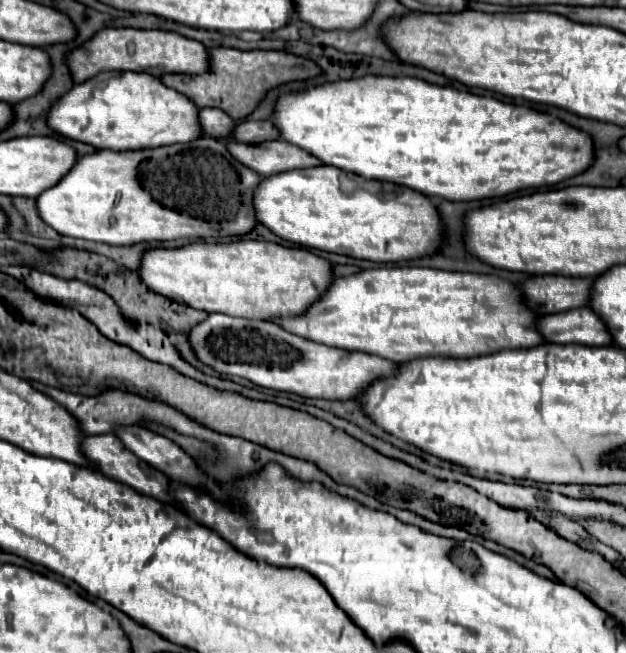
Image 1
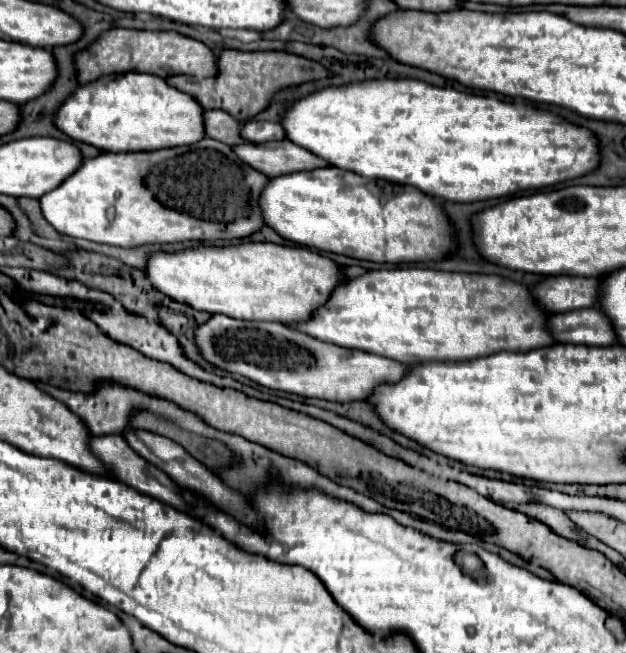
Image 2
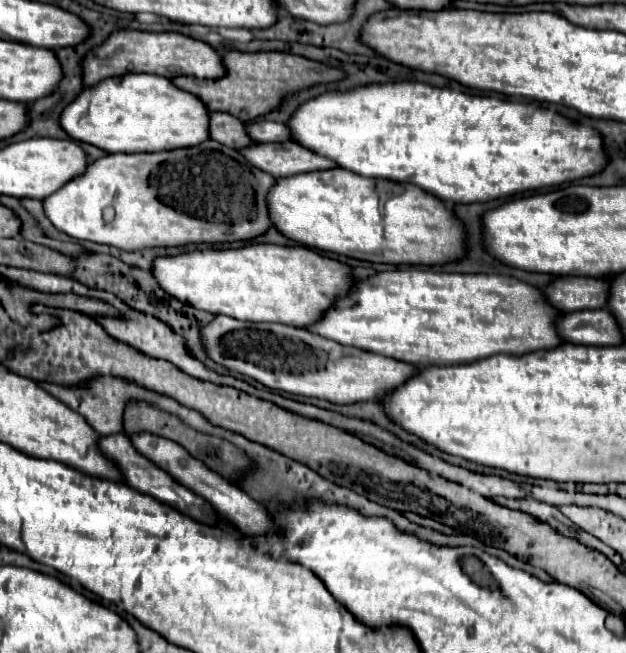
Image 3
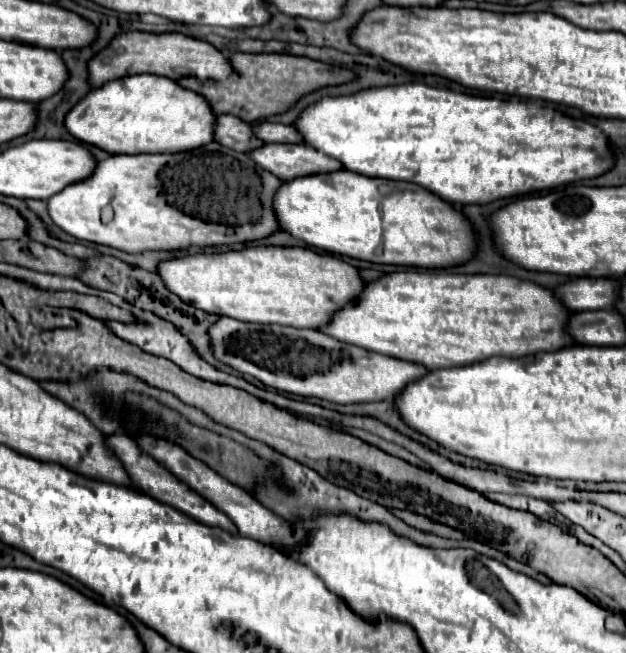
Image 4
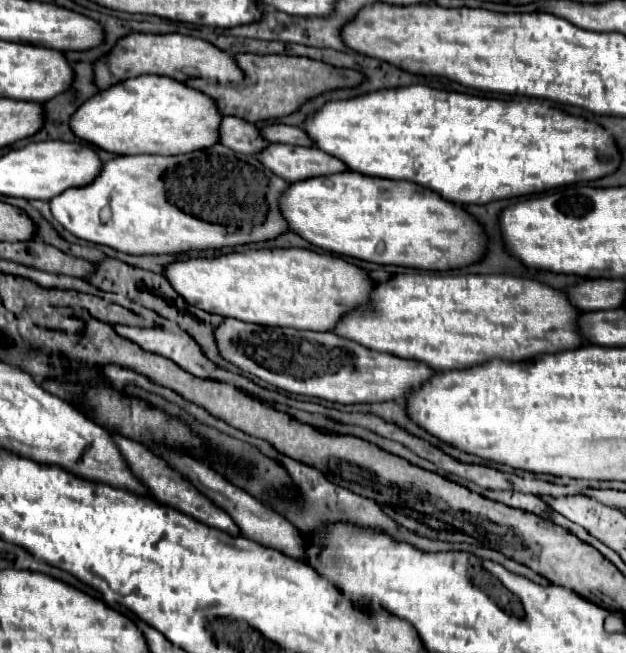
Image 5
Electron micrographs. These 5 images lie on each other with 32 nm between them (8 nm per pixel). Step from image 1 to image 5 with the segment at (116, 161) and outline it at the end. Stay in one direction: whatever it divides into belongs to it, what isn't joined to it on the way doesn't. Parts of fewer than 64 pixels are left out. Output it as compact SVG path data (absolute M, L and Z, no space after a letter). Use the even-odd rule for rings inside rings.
M222 144L206 150L180 156L120 156L108 160L100 176L84 188L70 188L60 196L50 200L54 218L70 230L74 236L110 246L126 254L184 254L184 252L204 252L232 248L240 244L256 244L274 240L288 232L288 222L280 210L280 198L288 190L288 182L254 156L236 154ZM220 182L220 196L218 196ZM220 200L220 204L218 204ZM110 210L110 218L104 220L102 212ZM220 216L220 224L218 224Z

